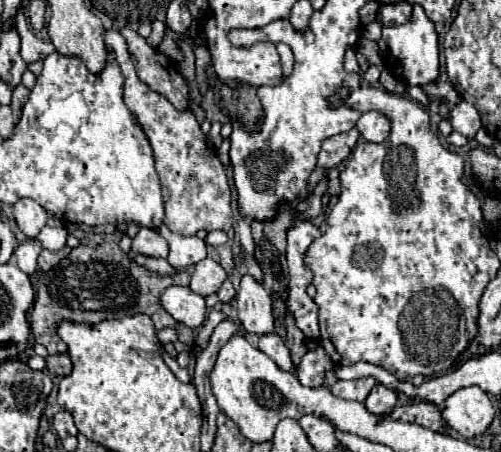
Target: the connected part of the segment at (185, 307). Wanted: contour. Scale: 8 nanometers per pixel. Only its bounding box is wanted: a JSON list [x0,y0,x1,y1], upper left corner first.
[162,287,206,327]

